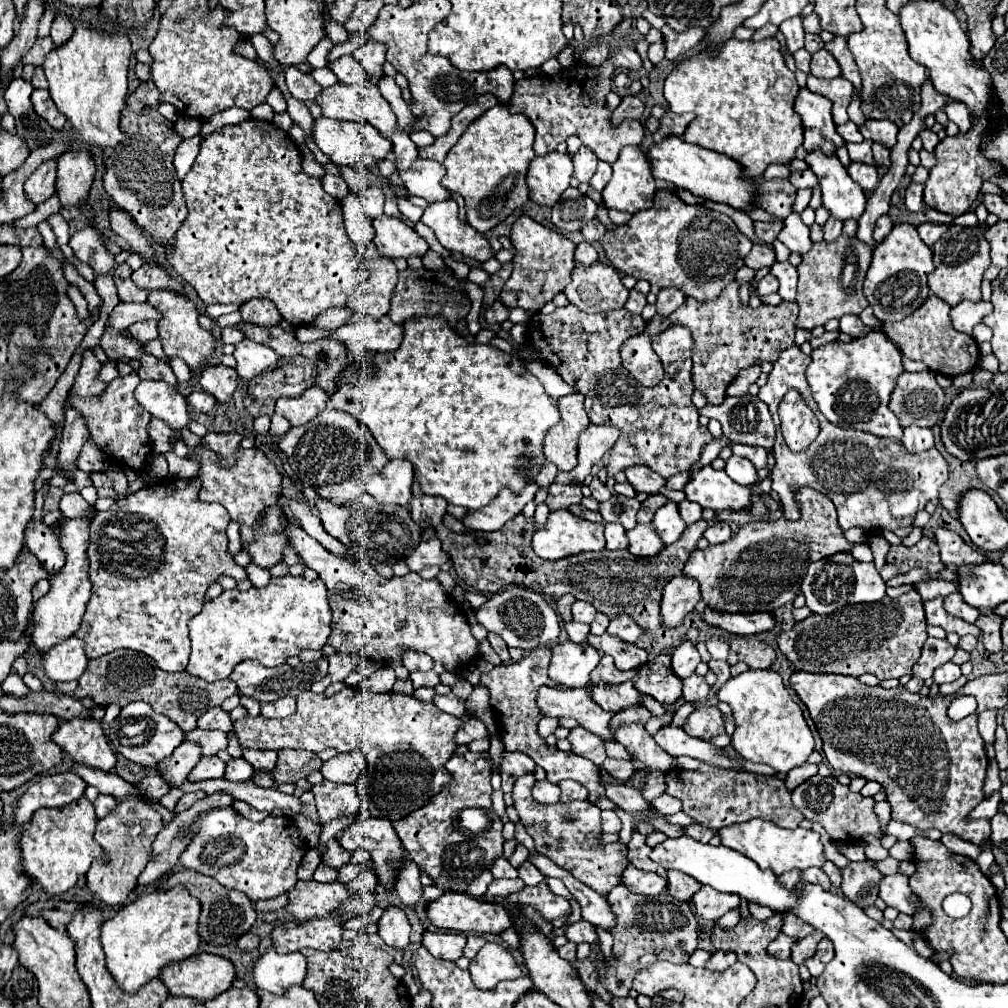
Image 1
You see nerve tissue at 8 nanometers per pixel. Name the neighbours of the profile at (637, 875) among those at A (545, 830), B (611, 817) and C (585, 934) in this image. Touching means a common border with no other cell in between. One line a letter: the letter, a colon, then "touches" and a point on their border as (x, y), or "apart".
A: touches (622, 871)
B: apart
C: apart

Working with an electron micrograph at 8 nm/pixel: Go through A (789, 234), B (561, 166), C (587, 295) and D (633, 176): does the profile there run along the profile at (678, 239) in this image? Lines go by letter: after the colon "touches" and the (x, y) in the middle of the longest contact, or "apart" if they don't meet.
A: apart
B: apart
C: touches (616, 269)
D: touches (647, 208)

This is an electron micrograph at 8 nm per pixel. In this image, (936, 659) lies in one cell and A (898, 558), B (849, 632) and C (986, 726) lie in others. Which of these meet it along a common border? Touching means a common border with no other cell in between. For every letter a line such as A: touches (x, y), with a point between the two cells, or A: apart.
A: apart
B: touches (919, 656)
C: apart

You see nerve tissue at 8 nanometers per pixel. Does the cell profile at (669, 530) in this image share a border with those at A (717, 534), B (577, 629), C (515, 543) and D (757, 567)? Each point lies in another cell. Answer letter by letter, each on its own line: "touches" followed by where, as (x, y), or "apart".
A: apart
B: apart
C: touches (678, 539)
D: apart

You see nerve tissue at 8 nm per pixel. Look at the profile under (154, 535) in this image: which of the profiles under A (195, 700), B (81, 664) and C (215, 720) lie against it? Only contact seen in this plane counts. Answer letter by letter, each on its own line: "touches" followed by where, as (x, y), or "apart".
A: touches (144, 654)
B: touches (84, 645)
C: apart

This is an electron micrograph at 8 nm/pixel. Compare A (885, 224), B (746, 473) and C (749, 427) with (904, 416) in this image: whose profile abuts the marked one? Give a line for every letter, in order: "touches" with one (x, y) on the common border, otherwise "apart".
A: apart
B: apart
C: apart

